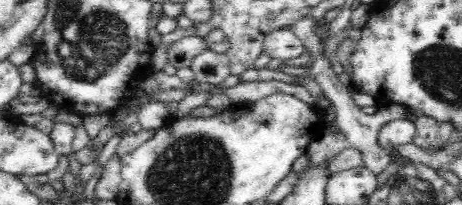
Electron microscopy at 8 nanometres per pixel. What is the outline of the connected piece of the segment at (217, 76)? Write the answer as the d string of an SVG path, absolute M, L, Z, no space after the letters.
M207 49L201 54L197 54L189 67L198 83L213 84L218 89L220 84L231 75L229 64L225 53L217 53Z

